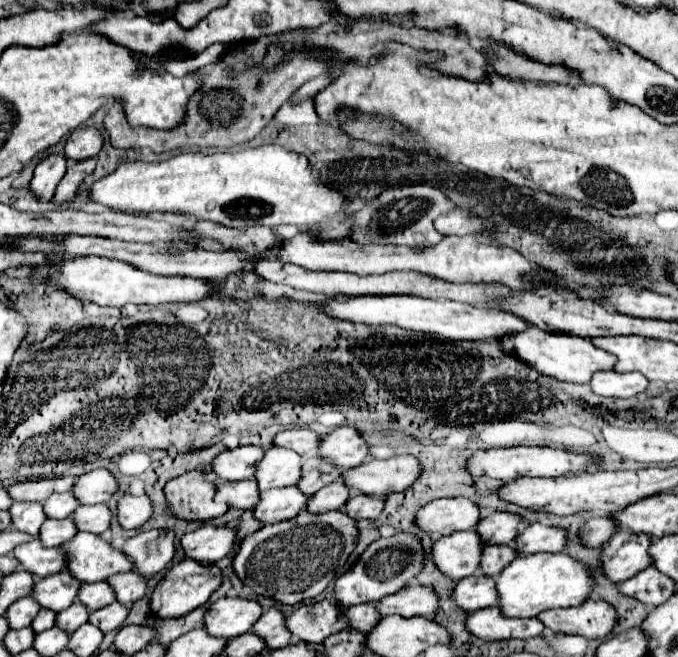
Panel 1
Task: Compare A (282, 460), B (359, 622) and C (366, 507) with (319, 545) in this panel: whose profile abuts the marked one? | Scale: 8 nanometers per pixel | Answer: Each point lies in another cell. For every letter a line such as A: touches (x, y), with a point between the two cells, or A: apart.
A: apart
B: apart
C: touches (349, 516)

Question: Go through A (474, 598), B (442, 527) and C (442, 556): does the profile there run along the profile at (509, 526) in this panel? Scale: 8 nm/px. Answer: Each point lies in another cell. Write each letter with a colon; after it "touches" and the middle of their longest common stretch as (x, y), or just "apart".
A: apart
B: touches (479, 521)
C: touches (480, 537)

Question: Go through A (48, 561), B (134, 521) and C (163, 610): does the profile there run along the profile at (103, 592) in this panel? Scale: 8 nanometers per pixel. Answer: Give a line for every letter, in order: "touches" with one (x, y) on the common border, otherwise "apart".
A: apart
B: apart
C: apart

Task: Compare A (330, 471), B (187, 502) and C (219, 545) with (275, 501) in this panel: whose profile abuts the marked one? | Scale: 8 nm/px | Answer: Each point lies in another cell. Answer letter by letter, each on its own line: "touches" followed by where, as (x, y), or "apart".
A: touches (302, 491)
B: apart
C: apart

